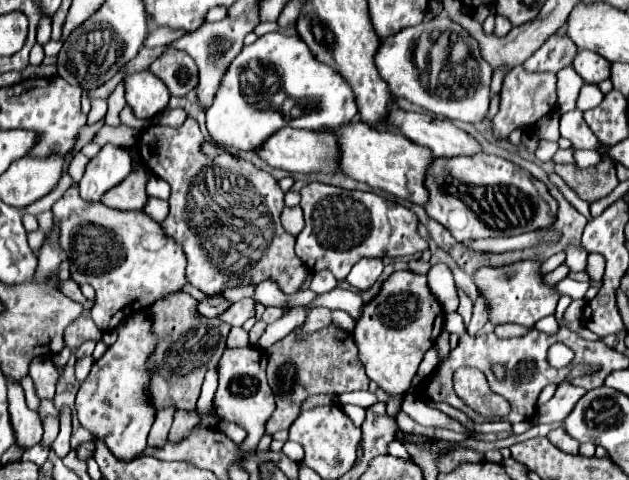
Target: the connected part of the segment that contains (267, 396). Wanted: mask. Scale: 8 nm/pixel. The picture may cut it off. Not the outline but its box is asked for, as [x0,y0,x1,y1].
[214,346,274,452]

